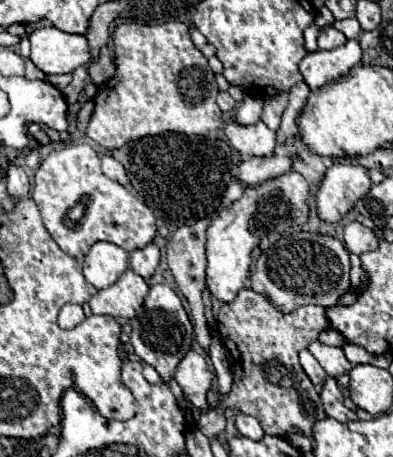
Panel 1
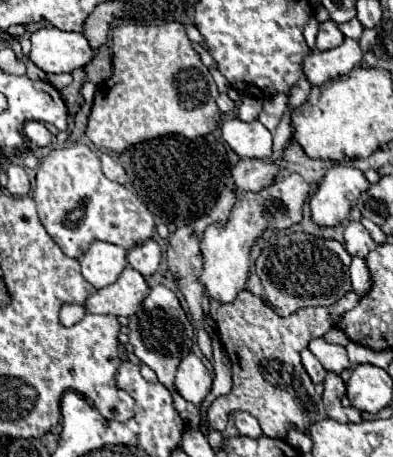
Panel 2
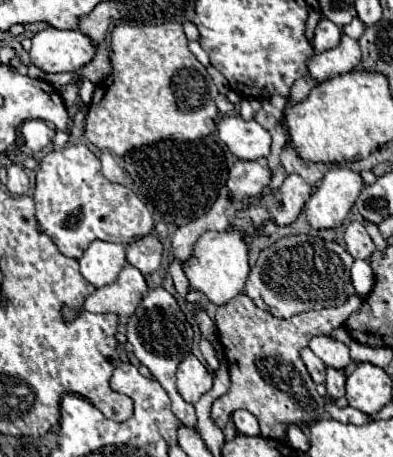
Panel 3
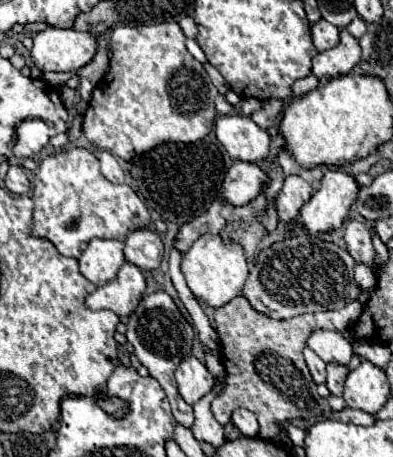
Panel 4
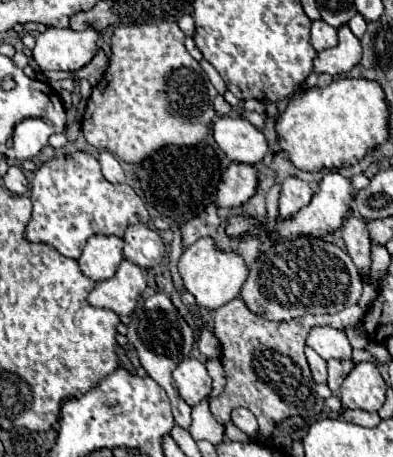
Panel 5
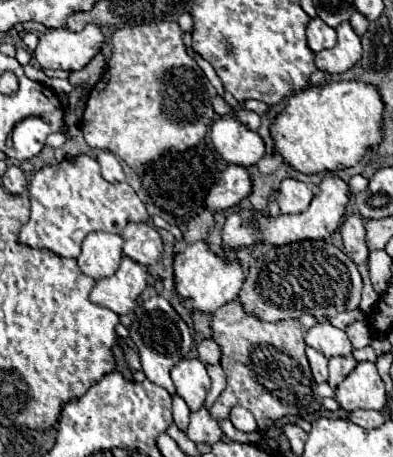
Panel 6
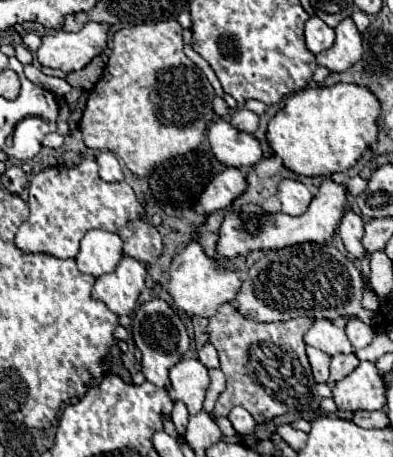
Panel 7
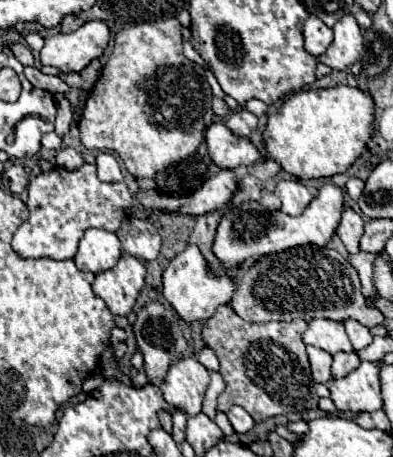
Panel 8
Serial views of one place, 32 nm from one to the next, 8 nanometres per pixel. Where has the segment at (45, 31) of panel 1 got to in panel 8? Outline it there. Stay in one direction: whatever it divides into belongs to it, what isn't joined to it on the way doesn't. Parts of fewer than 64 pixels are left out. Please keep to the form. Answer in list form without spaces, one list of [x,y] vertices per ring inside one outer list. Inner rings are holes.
[[[90,20],[70,34],[52,34],[44,38],[40,62],[62,72],[80,72],[92,60],[100,58],[110,40],[110,30],[100,20]]]

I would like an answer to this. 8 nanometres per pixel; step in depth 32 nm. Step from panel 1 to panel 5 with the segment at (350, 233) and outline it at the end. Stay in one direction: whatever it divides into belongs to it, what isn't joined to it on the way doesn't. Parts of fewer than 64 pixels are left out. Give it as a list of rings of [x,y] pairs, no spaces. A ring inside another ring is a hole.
[[[348,218],[342,226],[342,232],[344,232],[342,238],[346,242],[346,250],[352,256],[354,264],[360,268],[361,272],[369,274],[370,264],[372,264],[372,258],[370,258],[372,242],[370,242],[366,222],[358,218]]]

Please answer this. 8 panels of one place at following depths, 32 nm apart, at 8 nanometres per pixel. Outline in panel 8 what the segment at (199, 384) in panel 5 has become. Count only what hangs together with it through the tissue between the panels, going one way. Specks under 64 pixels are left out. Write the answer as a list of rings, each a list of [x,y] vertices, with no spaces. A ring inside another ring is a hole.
[[[182,358],[172,364],[160,388],[172,406],[182,406],[188,416],[196,416],[202,410],[202,400],[208,384],[210,374],[200,362],[196,358]]]

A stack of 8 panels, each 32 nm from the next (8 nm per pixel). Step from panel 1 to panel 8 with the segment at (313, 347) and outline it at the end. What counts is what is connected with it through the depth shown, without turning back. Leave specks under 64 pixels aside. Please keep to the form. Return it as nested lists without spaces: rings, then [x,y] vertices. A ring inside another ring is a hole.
[[[316,318],[308,324],[308,330],[304,332],[304,344],[322,348],[328,354],[354,350],[348,336],[346,336],[344,326],[340,322],[326,320],[326,318]]]

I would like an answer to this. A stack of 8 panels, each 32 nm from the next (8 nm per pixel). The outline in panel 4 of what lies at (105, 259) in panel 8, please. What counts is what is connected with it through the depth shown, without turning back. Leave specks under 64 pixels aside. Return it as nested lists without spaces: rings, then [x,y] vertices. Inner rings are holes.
[[[90,240],[88,248],[80,256],[80,272],[92,284],[102,286],[116,278],[124,260],[124,242],[120,240]]]

